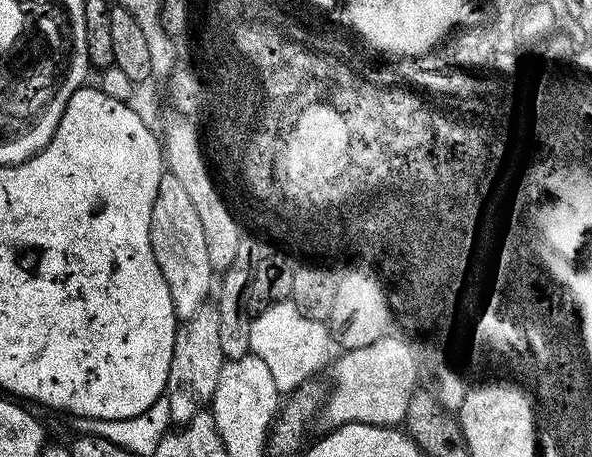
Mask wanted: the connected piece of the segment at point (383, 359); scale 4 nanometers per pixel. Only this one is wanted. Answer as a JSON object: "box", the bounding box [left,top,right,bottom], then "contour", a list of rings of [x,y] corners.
{"box":[321,336,420,427],"contour":[[[384,336],[373,340],[373,344],[365,344],[365,348],[343,350],[331,370],[331,390],[326,391],[325,405],[321,410],[321,418],[328,422],[328,427],[344,426],[350,422],[373,424],[374,426],[398,427],[407,417],[407,409],[417,387],[420,385],[416,351],[403,338]]]}

